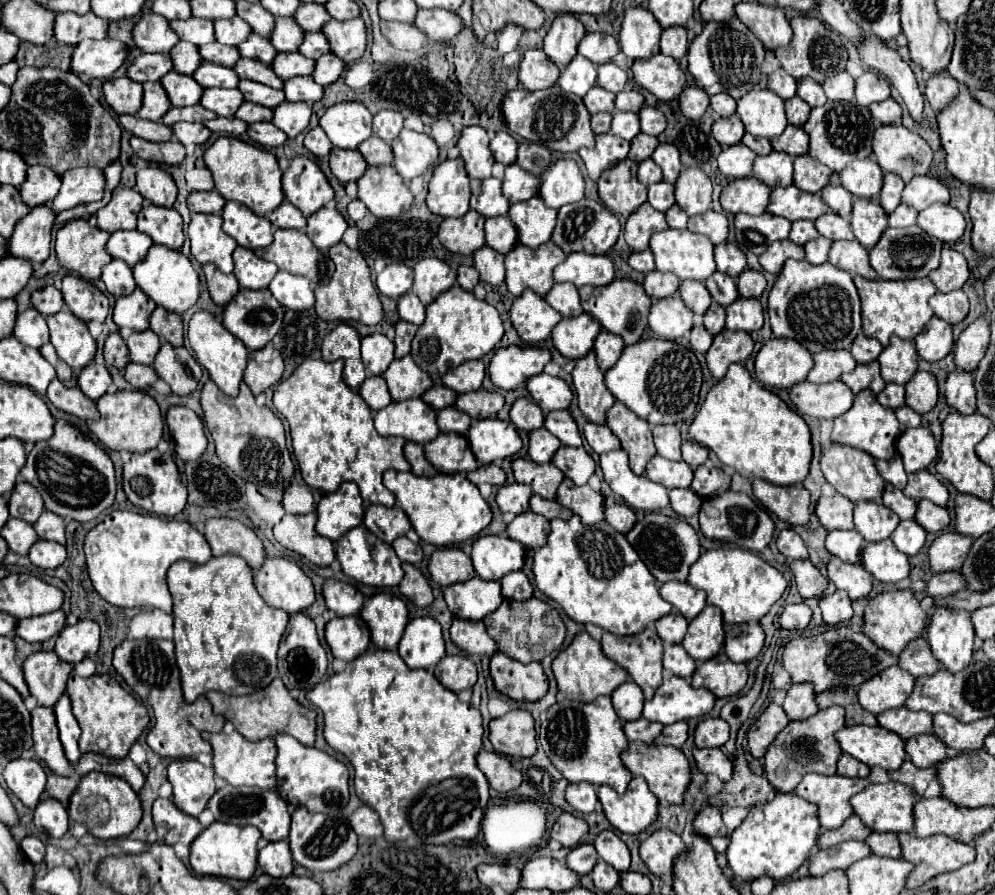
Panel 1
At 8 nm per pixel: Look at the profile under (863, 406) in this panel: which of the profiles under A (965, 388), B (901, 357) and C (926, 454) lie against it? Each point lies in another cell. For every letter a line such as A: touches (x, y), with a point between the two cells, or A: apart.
A: apart
B: apart
C: touches (897, 440)

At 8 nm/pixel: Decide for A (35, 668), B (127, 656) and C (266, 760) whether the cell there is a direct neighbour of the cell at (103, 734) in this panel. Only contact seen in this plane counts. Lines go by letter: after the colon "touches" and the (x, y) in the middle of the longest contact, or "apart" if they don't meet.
A: touches (67, 680)
B: touches (134, 694)
C: apart

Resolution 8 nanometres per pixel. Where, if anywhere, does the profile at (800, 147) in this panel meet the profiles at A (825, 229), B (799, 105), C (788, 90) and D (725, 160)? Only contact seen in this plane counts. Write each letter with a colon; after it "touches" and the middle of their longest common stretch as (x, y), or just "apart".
A: apart
B: touches (795, 124)
C: apart
D: apart

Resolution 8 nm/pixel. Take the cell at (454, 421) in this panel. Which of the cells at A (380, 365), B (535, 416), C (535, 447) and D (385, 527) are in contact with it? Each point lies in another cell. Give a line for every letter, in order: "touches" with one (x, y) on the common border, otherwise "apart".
A: apart
B: apart
C: apart
D: apart

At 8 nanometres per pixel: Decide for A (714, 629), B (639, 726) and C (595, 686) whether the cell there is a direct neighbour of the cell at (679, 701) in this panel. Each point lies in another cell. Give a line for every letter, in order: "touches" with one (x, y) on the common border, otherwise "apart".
A: apart
B: touches (653, 721)
C: apart

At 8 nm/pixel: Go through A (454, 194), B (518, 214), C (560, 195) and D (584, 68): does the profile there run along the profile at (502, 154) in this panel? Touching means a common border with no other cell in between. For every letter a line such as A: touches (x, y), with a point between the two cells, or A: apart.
A: apart
B: apart
C: apart
D: apart

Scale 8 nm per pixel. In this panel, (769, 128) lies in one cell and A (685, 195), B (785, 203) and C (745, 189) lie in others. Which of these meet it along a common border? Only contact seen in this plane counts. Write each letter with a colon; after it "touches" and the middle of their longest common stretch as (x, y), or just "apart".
A: apart
B: apart
C: apart

